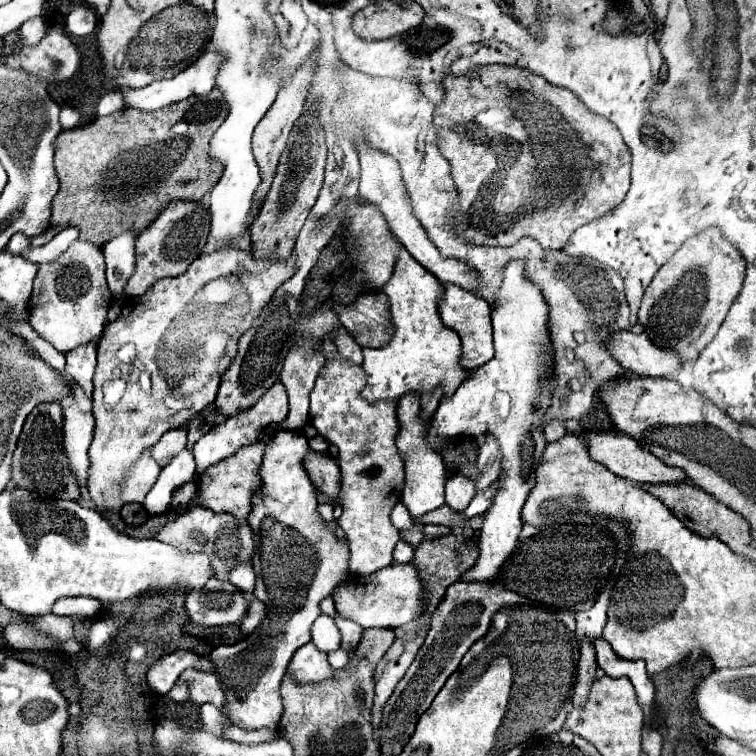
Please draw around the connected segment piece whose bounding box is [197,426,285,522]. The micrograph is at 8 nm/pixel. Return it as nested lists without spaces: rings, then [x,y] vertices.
[[[275,428],[273,432],[267,432],[267,430],[261,430],[261,436],[259,436],[259,442],[251,444],[251,446],[243,446],[241,450],[237,450],[235,454],[231,454],[229,458],[223,458],[221,462],[209,466],[197,480],[197,486],[199,486],[199,494],[201,494],[201,504],[217,514],[221,512],[227,512],[227,514],[233,514],[239,522],[245,522],[253,510],[253,504],[251,504],[251,498],[255,492],[261,490],[263,486],[263,480],[259,476],[259,468],[261,468],[261,462],[263,462],[263,454],[265,454],[265,448],[267,444],[273,440],[273,436],[279,432],[279,430],[285,430],[285,428]]]

